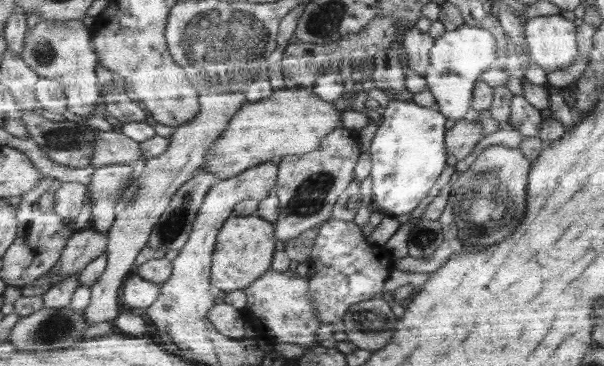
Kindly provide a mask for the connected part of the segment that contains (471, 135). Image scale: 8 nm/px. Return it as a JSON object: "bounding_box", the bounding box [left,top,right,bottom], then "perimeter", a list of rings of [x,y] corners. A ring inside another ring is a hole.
{"bounding_box":[447,119,482,161],"perimeter":[[[462,119],[451,123],[447,133],[448,153],[457,161],[468,157],[474,146],[482,139],[482,128],[476,120]]]}

